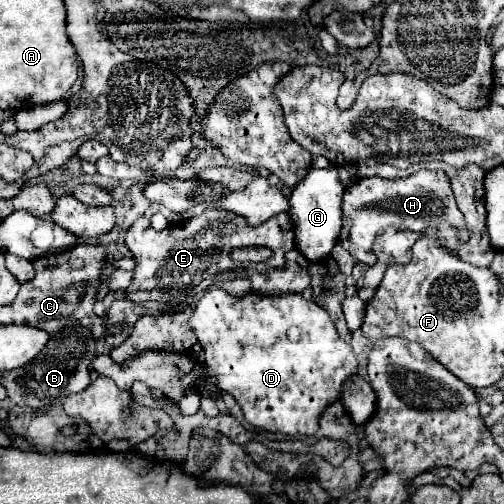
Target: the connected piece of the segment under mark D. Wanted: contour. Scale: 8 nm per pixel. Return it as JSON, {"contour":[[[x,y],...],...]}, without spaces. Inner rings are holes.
{"contour":[[[219,288],[207,290],[189,318],[189,326],[205,350],[205,364],[213,368],[217,386],[239,402],[249,424],[269,432],[313,436],[319,428],[321,412],[339,398],[345,380],[357,372],[353,348],[345,344],[345,340],[339,340],[329,314],[301,294],[249,294],[245,298],[235,298]]]}

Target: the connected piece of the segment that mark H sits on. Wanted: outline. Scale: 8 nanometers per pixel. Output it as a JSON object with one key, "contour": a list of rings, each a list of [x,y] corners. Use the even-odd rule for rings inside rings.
{"contour":[[[419,170],[407,178],[399,180],[383,180],[383,178],[363,178],[357,184],[347,186],[345,196],[343,196],[343,226],[339,234],[339,242],[349,250],[355,260],[371,266],[375,264],[375,256],[369,256],[369,250],[375,242],[375,234],[385,228],[385,226],[395,226],[401,230],[413,230],[413,232],[423,232],[431,226],[437,226],[439,222],[451,222],[461,240],[467,240],[469,234],[465,232],[465,222],[463,214],[457,207],[455,196],[449,190],[449,185],[437,186],[438,179],[448,179],[447,175],[438,170],[434,174],[430,170]],[[436,174],[439,176],[437,177]],[[434,181],[436,181],[436,184]],[[347,230],[347,232],[345,232]]]}

